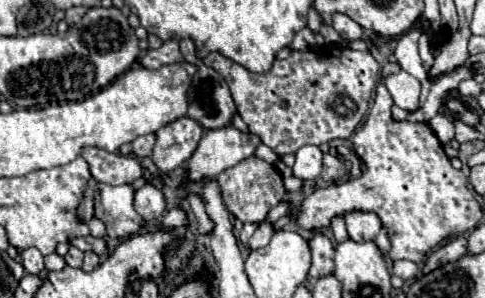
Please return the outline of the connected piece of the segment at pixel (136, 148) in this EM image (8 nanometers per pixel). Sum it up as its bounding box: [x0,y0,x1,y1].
[131,133,155,157]

